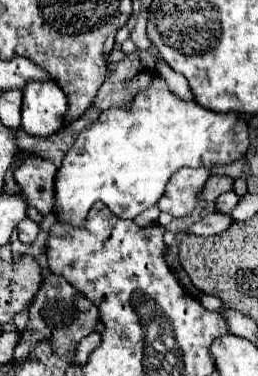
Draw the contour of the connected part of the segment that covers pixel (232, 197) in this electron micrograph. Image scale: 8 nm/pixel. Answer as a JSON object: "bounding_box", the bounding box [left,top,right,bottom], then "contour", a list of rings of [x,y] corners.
{"bounding_box":[215,191,239,213],"contour":[[[229,191],[229,193],[223,193],[223,195],[217,197],[215,209],[217,209],[219,213],[231,213],[237,203],[239,203],[239,197],[237,197],[233,191]]]}

